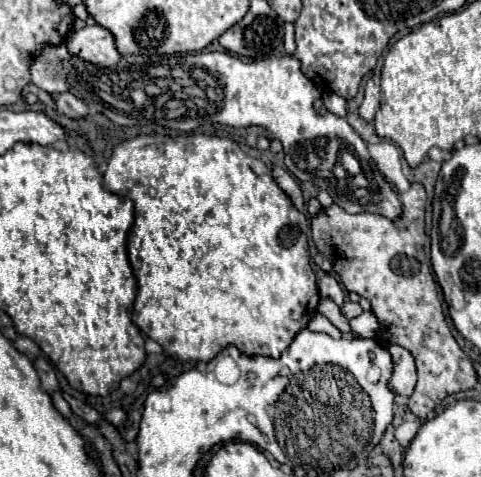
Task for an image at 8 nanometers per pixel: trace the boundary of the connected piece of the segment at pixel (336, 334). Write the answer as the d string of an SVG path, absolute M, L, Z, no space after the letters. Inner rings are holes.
M315 314L315 316L311 318L311 322L309 322L307 328L313 330L313 332L325 332L325 334L329 334L331 338L341 338L339 328L335 328L323 314Z

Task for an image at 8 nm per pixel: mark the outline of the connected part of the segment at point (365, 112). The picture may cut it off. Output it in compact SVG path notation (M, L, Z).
M367 80L367 84L365 84L365 98L363 98L361 106L359 106L359 116L363 120L367 120L367 122L373 122L373 116L375 116L379 104L381 104L379 88L373 84L373 80Z

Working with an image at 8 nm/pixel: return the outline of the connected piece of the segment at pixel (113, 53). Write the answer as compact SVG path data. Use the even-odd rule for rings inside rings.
M99 24L85 26L73 32L73 36L67 40L67 50L73 56L85 62L91 62L95 66L101 66L101 68L113 66L121 58L121 54L115 48L115 40L111 32L107 32Z

